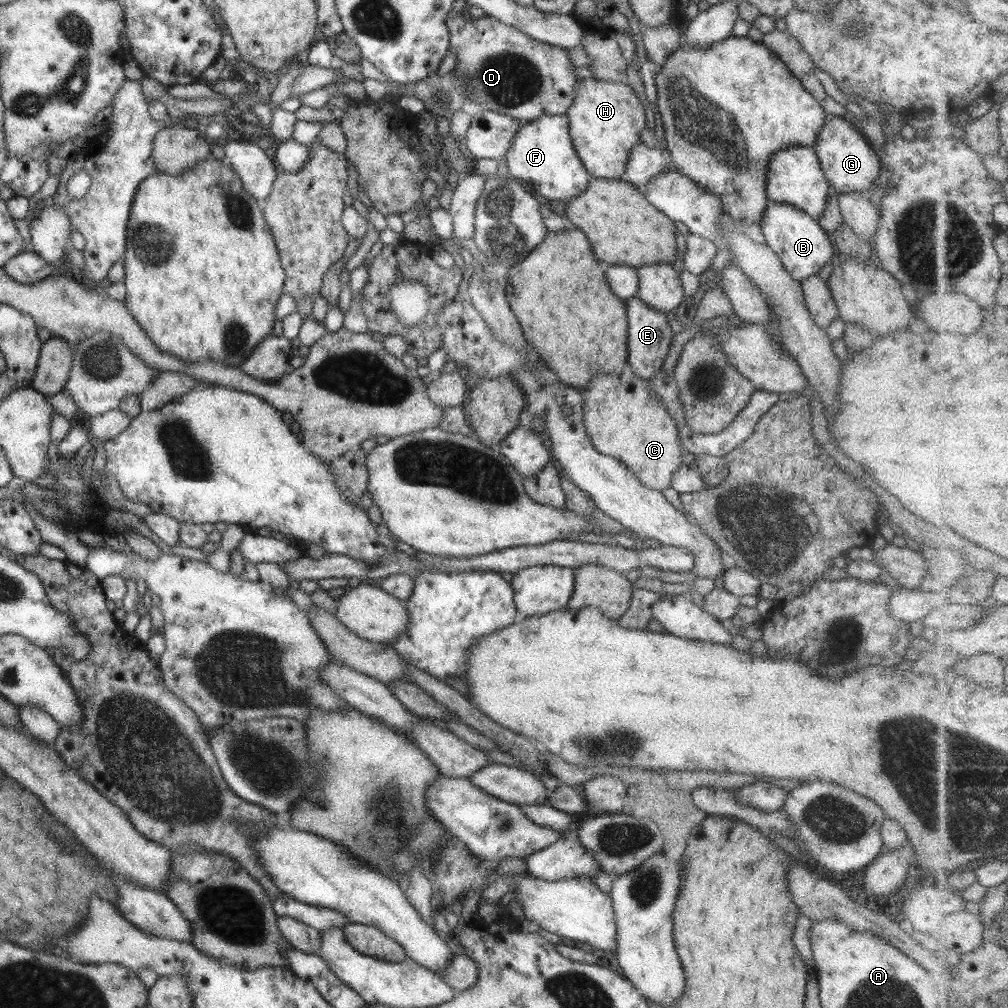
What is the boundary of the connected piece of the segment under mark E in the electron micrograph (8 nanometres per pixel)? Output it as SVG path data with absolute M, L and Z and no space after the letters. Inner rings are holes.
M635 295L625 299L624 304L627 325L627 366L625 366L623 374L621 374L621 378L625 381L627 376L629 376L629 372L631 372L631 376L647 379L661 369L663 360L665 360L667 352L669 352L668 346L673 334L666 322L665 314L647 307L644 302L641 302Z

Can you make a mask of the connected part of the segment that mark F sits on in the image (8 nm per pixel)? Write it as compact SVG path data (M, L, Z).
M543 115L519 126L503 156L507 177L514 178L548 200L569 201L581 195L591 177L579 160L568 133L565 115Z

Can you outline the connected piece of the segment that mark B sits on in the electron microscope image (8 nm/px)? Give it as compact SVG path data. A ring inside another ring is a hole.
M769 202L763 217L759 220L759 225L765 237L764 245L779 257L787 274L797 281L817 275L833 255L833 248L826 232L823 232L817 221L801 210L782 203Z

